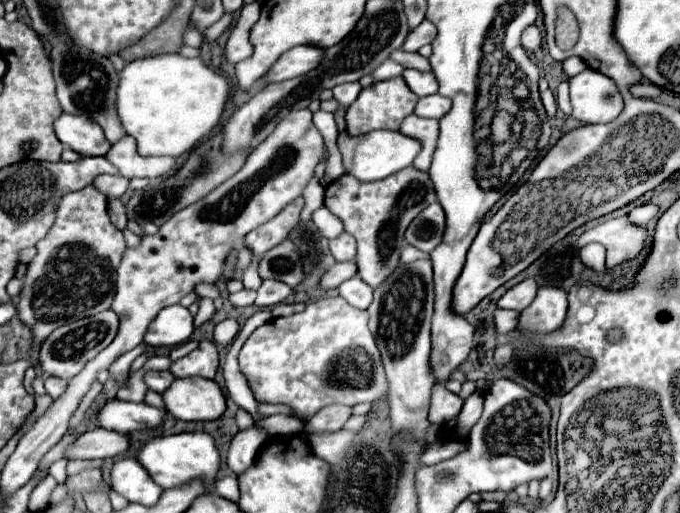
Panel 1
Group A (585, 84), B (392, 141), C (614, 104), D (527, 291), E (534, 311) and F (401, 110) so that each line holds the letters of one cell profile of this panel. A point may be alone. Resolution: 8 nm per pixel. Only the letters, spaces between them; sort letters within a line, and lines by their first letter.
A C
B
D
E
F

